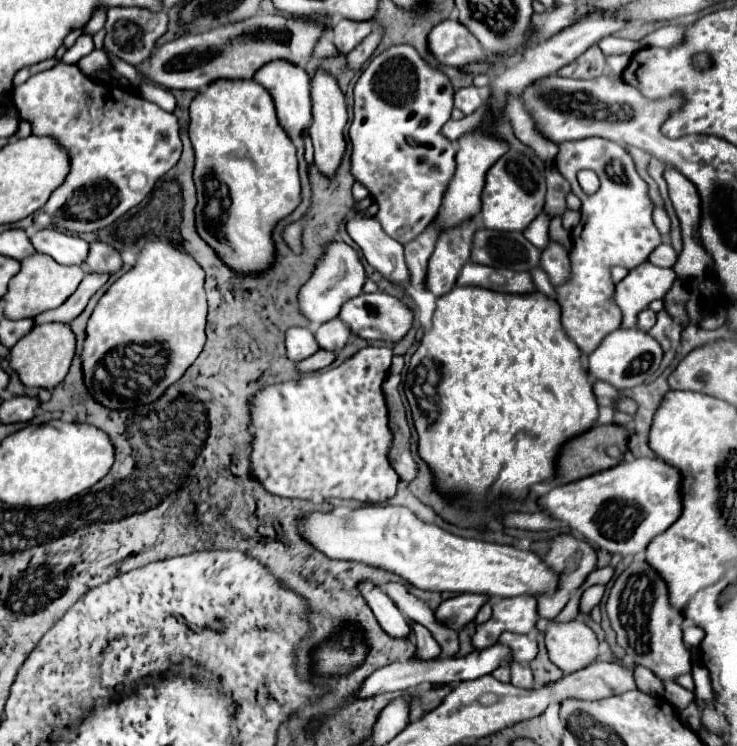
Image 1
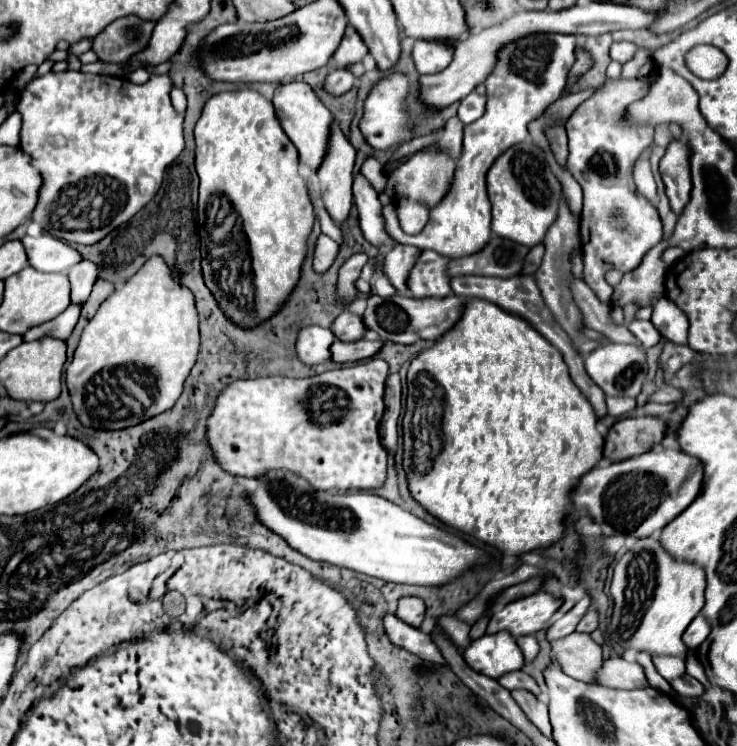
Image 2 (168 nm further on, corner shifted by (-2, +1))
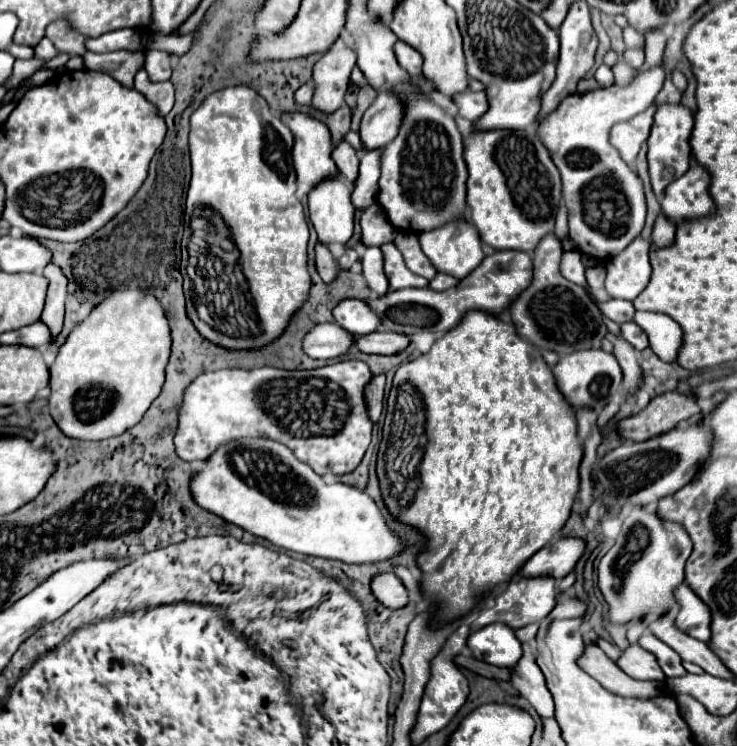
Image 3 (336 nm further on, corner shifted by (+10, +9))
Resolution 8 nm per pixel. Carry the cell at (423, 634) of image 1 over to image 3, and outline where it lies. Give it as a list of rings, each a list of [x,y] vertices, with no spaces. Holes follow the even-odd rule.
[[[394,573],[374,575],[372,577],[372,593],[376,593],[376,599],[390,609],[402,609],[408,603],[406,589]]]

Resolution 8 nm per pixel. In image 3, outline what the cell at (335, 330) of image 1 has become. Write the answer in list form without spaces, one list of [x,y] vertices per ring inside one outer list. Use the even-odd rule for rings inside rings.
[[[344,299],[334,309],[334,319],[340,327],[356,337],[374,333],[380,327],[380,319],[376,319],[372,307],[368,307],[368,303],[362,299]]]

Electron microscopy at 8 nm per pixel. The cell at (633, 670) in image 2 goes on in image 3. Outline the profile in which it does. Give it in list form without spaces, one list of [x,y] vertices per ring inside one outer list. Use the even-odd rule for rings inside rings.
[[[630,645],[616,663],[634,679],[650,679],[650,681],[666,679],[654,653],[642,649],[640,645]]]

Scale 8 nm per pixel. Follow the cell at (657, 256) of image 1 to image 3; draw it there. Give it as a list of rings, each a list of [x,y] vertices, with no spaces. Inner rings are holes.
[[[660,213],[660,215],[658,215],[658,219],[656,219],[656,223],[654,223],[652,239],[654,239],[654,243],[656,243],[656,245],[670,245],[670,243],[672,243],[672,239],[674,239],[674,231],[676,231],[674,223],[672,223],[672,221],[668,221],[664,213]]]

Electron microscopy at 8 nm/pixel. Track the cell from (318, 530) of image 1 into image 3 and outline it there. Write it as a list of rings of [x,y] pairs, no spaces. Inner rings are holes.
[[[256,437],[232,439],[232,443],[224,443],[224,447],[218,447],[210,459],[206,459],[202,469],[192,473],[190,491],[192,499],[196,499],[198,507],[204,511],[212,511],[224,521],[238,525],[256,537],[268,539],[272,545],[286,551],[338,559],[344,563],[384,561],[400,551],[398,537],[386,527],[376,503],[364,491],[352,489],[344,483],[324,481],[306,463],[298,461],[288,447],[272,439]]]

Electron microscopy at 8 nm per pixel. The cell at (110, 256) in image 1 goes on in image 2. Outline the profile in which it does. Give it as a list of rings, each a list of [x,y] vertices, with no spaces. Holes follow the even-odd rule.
[[[80,261],[68,271],[68,279],[72,283],[72,303],[84,303],[96,283],[100,267],[92,261]]]

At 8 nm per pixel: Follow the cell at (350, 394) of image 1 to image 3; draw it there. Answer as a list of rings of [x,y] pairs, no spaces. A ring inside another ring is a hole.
[[[340,361],[312,371],[260,367],[250,371],[220,369],[202,373],[186,387],[182,405],[178,409],[178,427],[174,435],[176,455],[188,463],[202,463],[218,445],[228,443],[230,439],[268,437],[290,447],[292,453],[300,461],[308,463],[318,475],[350,473],[362,461],[372,437],[372,421],[364,403],[364,385],[370,381],[370,377],[372,373],[362,361]]]

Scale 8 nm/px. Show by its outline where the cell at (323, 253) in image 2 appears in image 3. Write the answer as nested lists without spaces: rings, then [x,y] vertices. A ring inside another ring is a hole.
[[[316,243],[316,269],[318,269],[320,277],[326,283],[332,283],[332,279],[336,279],[336,275],[340,271],[336,261],[334,261],[334,257],[332,257],[332,253],[322,243]]]

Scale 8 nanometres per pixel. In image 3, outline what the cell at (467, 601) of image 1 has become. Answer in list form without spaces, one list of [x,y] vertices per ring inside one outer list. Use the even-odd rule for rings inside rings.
[[[560,537],[532,555],[520,569],[522,577],[566,577],[584,555],[586,541],[578,537]]]

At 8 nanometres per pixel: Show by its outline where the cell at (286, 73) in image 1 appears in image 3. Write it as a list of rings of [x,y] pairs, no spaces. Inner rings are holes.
[[[286,113],[282,115],[284,123],[290,127],[290,131],[294,133],[294,165],[296,165],[296,173],[298,173],[298,199],[302,201],[302,205],[306,205],[306,197],[308,191],[316,185],[322,183],[324,177],[332,179],[338,177],[340,173],[336,171],[336,165],[332,163],[332,141],[330,141],[330,133],[328,127],[304,113]]]

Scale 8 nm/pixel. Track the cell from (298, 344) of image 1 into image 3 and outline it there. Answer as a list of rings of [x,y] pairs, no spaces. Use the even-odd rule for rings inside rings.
[[[336,323],[316,325],[304,337],[304,353],[312,359],[334,359],[348,353],[354,345],[354,337]]]

